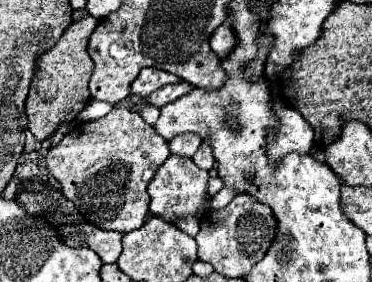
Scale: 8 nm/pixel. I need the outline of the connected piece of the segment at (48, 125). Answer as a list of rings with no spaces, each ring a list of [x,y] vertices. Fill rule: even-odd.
[[[84,16],[82,20],[74,22],[62,34],[58,44],[50,48],[46,54],[42,54],[38,60],[38,70],[30,84],[30,92],[26,100],[26,114],[28,114],[28,130],[40,142],[52,136],[62,124],[74,122],[76,116],[82,112],[82,108],[92,100],[88,82],[94,70],[94,62],[88,54],[88,40],[96,24],[98,20],[94,20],[94,16]]]

